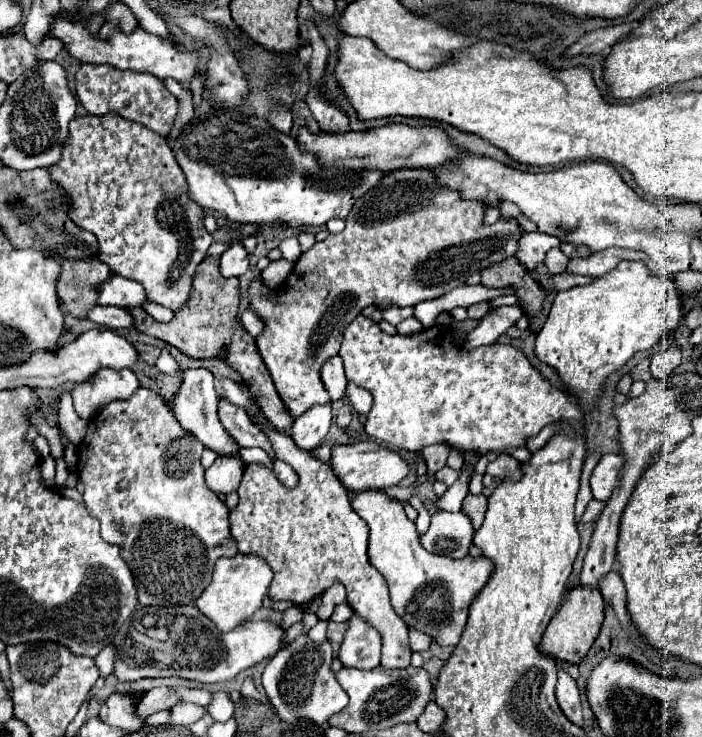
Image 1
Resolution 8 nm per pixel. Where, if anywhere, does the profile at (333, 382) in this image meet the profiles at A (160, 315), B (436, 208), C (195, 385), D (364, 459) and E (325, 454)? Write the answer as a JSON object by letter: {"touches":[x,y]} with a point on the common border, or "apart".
{"A":"apart","B":{"touches":[321,377]},"C":"apart","D":"apart","E":"apart"}

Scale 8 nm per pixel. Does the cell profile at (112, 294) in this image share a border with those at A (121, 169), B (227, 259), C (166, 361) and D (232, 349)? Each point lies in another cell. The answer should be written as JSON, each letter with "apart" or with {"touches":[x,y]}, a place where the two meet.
{"A":{"touches":[133,280]},"B":"apart","C":"apart","D":{"touches":[133,306]}}

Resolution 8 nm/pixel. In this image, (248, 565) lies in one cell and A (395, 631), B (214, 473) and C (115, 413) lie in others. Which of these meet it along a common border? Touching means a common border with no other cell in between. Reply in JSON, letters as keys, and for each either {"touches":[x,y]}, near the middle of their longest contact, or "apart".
{"A":{"touches":[265,562]},"B":"apart","C":{"touches":[211,574]}}

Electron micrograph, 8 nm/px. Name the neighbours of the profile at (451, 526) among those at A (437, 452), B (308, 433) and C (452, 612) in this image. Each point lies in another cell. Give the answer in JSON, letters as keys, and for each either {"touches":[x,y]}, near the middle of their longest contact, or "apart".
{"A":"apart","B":"apart","C":{"touches":[438,554]}}

